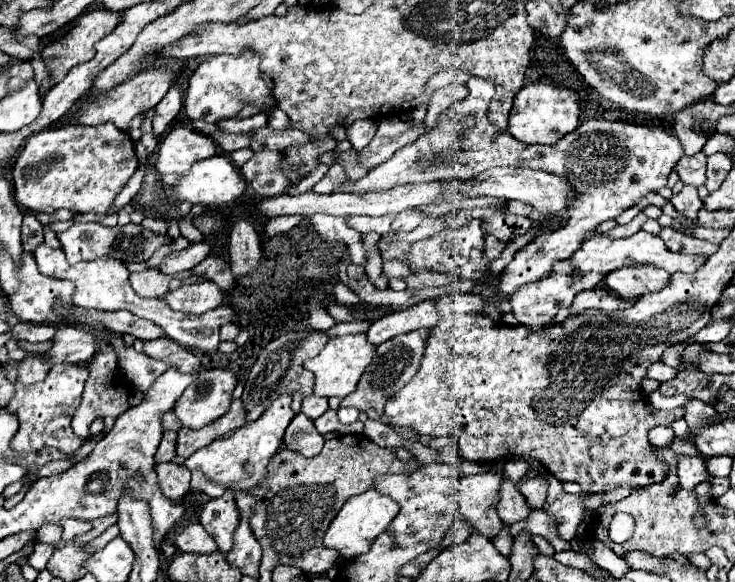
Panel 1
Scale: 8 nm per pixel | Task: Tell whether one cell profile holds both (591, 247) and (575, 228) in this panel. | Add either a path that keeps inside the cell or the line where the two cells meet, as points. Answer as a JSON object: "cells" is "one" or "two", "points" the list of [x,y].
{"cells":"two","points":[[544,276],[552,271],[553,265],[557,261],[570,258],[576,252],[577,247],[581,246],[583,239],[594,232]]}

